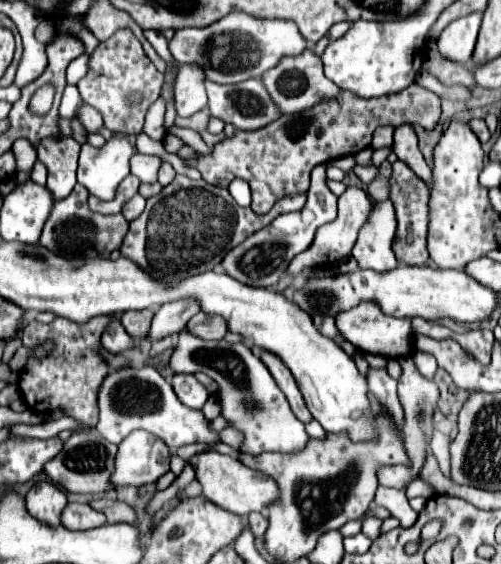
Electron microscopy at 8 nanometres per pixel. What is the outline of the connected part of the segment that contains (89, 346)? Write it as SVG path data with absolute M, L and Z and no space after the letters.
M55 317L53 323L45 325L39 321L31 321L23 329L21 339L25 347L35 347L43 341L55 343L51 355L43 359L31 359L19 377L19 389L23 393L23 399L33 411L63 411L65 415L89 427L97 425L97 391L103 377L109 373L107 363L97 355L97 345L109 321L111 317L93 317L93 321L77 325L75 321L65 321L65 317Z

